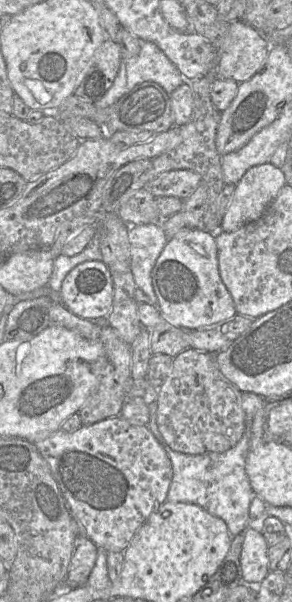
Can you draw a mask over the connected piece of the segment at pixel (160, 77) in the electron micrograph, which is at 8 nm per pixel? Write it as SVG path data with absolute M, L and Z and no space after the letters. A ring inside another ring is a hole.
M140 39L140 47L136 57L124 60L127 91L147 81L158 83L169 94L183 83L192 85L193 80L183 75L155 43Z

